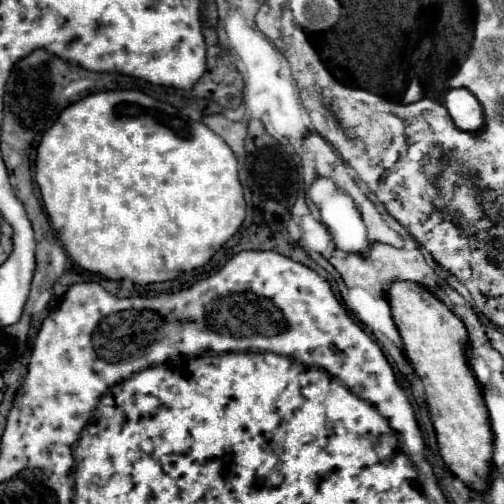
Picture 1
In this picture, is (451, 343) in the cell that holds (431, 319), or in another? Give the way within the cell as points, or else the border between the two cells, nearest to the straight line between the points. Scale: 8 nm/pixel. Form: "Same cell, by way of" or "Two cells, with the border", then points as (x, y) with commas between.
Same cell, by way of (439, 330)

